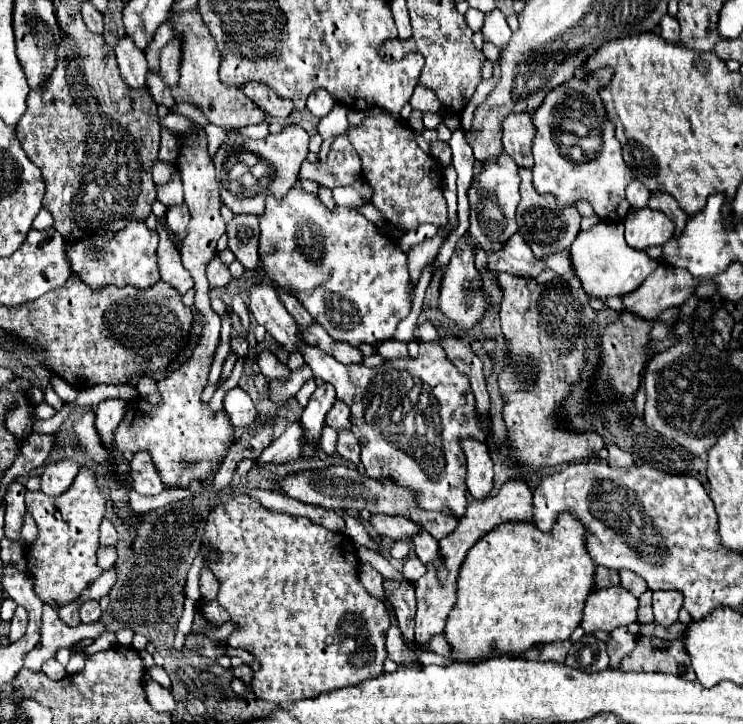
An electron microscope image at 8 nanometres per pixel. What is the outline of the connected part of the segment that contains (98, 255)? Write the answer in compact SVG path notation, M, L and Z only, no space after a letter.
M131 221L123 231L115 233L115 235L111 235L111 237L97 237L97 239L91 239L91 237L89 237L89 239L83 239L83 241L75 243L75 247L71 247L71 251L67 251L67 247L65 247L65 253L67 253L67 259L69 259L69 263L71 263L73 273L77 273L83 281L91 281L91 287L99 287L99 289L101 289L101 287L105 287L105 285L117 285L117 287L133 285L133 287L139 287L139 289L147 289L147 287L151 287L151 285L155 285L155 283L159 281L159 271L157 271L157 241L159 241L159 235L157 235L155 231L149 231L143 221Z

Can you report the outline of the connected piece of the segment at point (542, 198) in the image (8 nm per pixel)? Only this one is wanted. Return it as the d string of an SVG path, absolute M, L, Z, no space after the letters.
M519 169L521 175L521 203L517 207L517 223L519 223L519 235L525 239L525 243L531 247L533 255L537 259L547 259L553 253L559 253L567 249L575 237L579 235L579 223L581 215L575 209L575 205L559 207L555 195L541 195L535 191L531 181L531 169Z

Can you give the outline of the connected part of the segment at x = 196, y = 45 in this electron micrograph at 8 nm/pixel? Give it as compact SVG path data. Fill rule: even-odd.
M197 9L191 11L181 11L177 15L169 15L171 17L171 27L173 27L173 37L181 39L181 67L179 67L179 83L171 89L175 103L191 103L195 107L199 107L205 117L209 119L209 123L223 127L223 129L241 129L247 125L257 125L263 123L263 111L259 111L259 107L255 107L255 103L251 103L251 99L247 99L247 95L243 95L241 89L229 87L225 83L219 81L217 69L219 69L219 51L215 47L215 41L207 29L207 25L201 19L201 13Z

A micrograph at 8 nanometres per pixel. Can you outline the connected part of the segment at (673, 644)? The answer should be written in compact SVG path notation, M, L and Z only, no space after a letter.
M643 637L635 651L621 661L623 671L659 671L673 673L681 679L695 681L689 655L679 639L665 641L659 637Z

